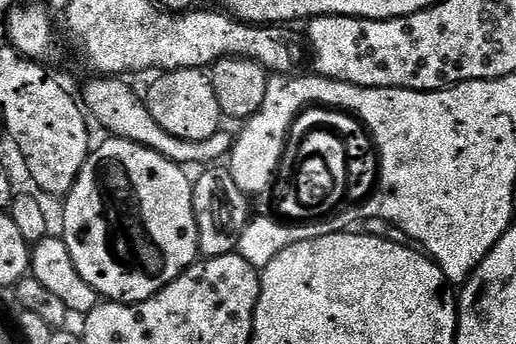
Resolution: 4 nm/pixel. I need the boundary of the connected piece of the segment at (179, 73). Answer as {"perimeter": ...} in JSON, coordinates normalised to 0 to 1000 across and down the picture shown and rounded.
{"perimeter":[[[345,198],[304,224],[306,235],[293,250],[298,291],[285,288],[281,308],[302,343],[302,355],[322,375],[326,390],[359,407],[393,407],[411,401],[432,369],[434,340],[419,297],[419,273],[407,247],[407,224],[397,206],[380,198]]]}

